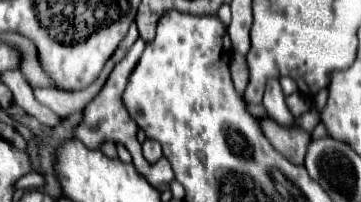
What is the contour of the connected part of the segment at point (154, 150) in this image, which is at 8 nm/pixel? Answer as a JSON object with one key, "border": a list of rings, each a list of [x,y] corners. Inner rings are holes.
{"border":[[[146,140],[146,142],[142,144],[142,154],[144,154],[144,158],[146,158],[150,164],[156,164],[158,158],[162,156],[162,148],[160,148],[158,142]]]}

